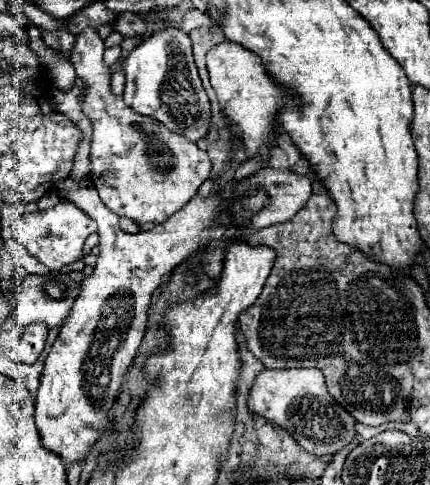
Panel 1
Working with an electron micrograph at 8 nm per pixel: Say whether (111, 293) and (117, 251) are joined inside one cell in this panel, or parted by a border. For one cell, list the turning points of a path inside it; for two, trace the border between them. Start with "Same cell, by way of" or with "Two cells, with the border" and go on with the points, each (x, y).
Same cell, by way of (108, 285), (121, 280), (117, 271)

